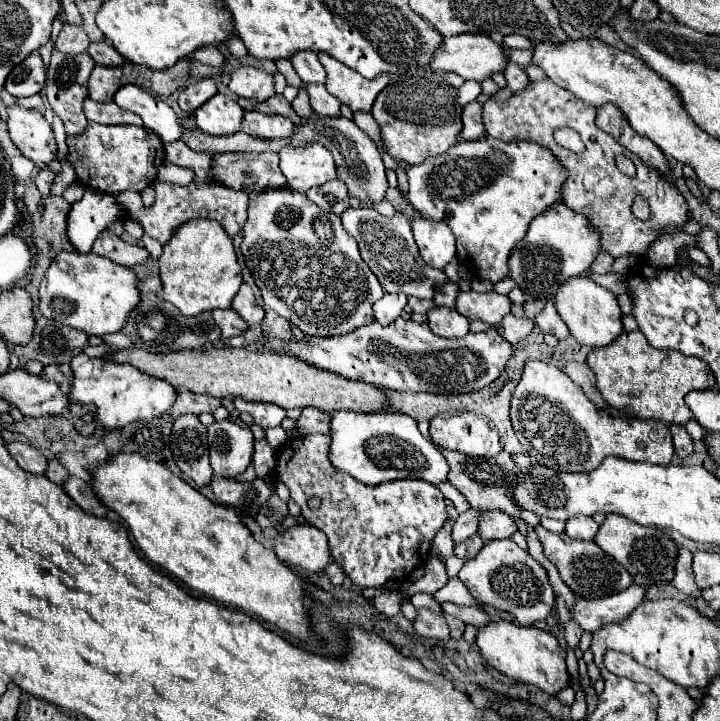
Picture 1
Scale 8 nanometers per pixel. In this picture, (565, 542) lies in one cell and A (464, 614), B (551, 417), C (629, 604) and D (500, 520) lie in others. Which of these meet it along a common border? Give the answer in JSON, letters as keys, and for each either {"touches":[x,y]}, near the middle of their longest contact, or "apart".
{"A":"apart","B":"apart","C":{"touches":[605,595]},"D":"apart"}

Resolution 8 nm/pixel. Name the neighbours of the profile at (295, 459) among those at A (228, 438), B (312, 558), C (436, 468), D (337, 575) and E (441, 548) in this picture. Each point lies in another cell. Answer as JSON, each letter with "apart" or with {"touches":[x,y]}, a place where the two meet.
{"A":"apart","B":{"touches":[325,536]},"C":{"touches":[367,483]},"D":{"touches":[340,566]},"E":{"touches":[436,534]}}

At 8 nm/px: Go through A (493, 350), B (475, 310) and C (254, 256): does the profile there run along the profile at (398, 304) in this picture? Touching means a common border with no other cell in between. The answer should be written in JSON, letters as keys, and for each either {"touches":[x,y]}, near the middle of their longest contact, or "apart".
{"A":{"touches":[386,324]},"B":"apart","C":{"touches":[372,305]}}

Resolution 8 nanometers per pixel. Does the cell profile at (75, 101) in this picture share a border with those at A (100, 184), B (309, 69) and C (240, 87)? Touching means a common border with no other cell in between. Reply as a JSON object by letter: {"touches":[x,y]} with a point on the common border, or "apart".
{"A":{"touches":[82,134]},"B":"apart","C":"apart"}

